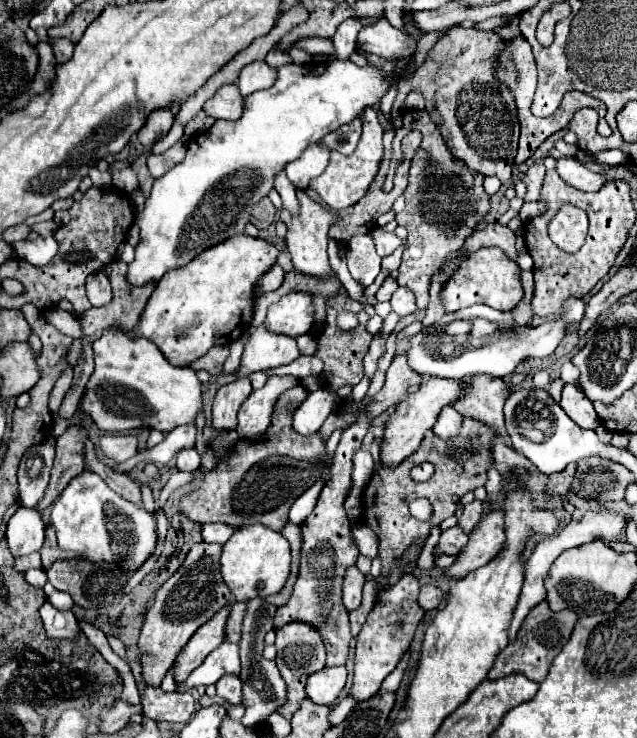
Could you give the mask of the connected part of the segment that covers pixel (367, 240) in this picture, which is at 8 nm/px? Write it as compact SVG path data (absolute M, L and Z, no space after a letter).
M354 234L346 244L346 258L348 270L360 286L370 286L380 272L380 256L376 254L372 234Z

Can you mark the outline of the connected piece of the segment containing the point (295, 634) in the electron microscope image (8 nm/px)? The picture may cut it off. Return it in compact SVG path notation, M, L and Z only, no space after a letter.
M290 622L288 626L282 626L276 630L276 664L278 664L278 670L282 674L282 678L286 680L288 684L288 700L286 704L278 710L284 718L290 720L290 716L298 710L302 698L304 698L304 686L306 686L306 680L310 674L318 672L324 668L324 660L326 660L326 650L324 650L324 642L318 634L318 628L316 626L310 626L310 624L304 624L304 622Z

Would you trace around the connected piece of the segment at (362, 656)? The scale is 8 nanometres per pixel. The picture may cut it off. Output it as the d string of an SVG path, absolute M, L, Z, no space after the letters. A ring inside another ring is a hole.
M404 574L396 586L380 592L376 606L372 608L366 624L362 626L362 630L358 634L356 664L354 664L354 686L350 690L358 700L372 698L378 692L382 680L396 668L400 658L406 654L406 650L414 638L416 626L420 624L420 620L424 616L424 610L416 602L418 588L420 588L420 582L412 574ZM398 620L404 624L400 630L394 628L394 622L398 622Z

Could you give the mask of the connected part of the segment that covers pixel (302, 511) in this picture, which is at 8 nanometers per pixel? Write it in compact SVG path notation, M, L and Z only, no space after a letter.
M330 468L323 470L322 476L316 484L314 484L312 488L308 488L308 490L292 504L292 508L290 508L290 522L294 522L294 524L300 526L300 524L306 520L306 516L314 510L314 504L316 504L316 500L318 500L318 494L320 494L320 490L322 490L322 486L324 486L325 479L329 473Z

